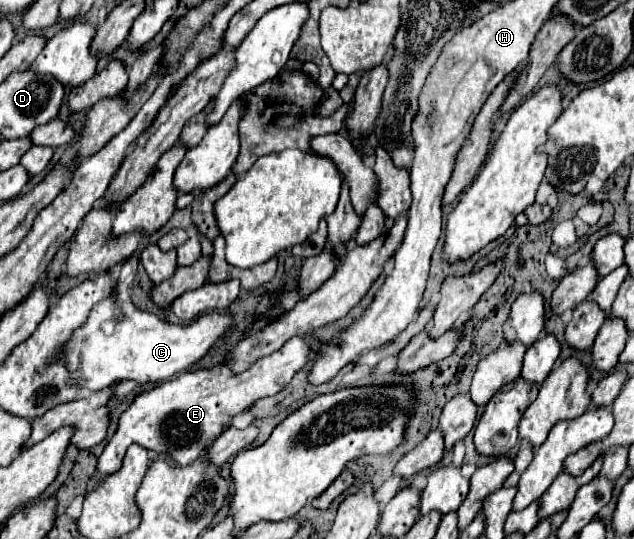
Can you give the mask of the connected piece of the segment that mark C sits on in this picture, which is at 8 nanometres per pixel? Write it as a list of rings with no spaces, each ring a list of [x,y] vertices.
[[[131,255],[121,265],[117,283],[117,303],[97,303],[87,323],[67,343],[67,367],[71,371],[71,381],[79,387],[99,391],[123,379],[133,379],[137,383],[167,381],[177,373],[189,369],[201,357],[205,357],[207,351],[225,333],[231,331],[233,313],[207,313],[187,325],[175,325],[169,321],[161,321],[153,313],[137,309],[129,301],[129,283],[133,283],[135,279],[137,265],[139,255]]]

